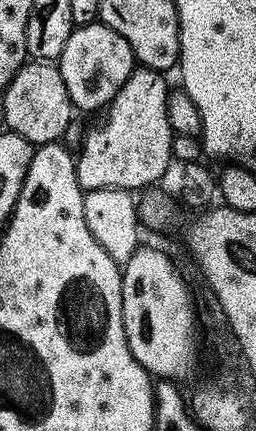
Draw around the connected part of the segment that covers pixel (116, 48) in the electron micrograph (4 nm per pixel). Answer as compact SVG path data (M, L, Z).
M98 23L72 28L65 43L65 51L61 51L57 64L61 71L61 79L65 79L65 91L69 91L69 99L76 110L99 108L102 110L110 105L117 91L121 91L125 79L129 79L129 75L137 68L133 47L129 47L129 43L125 43L125 39L117 35L117 31Z

